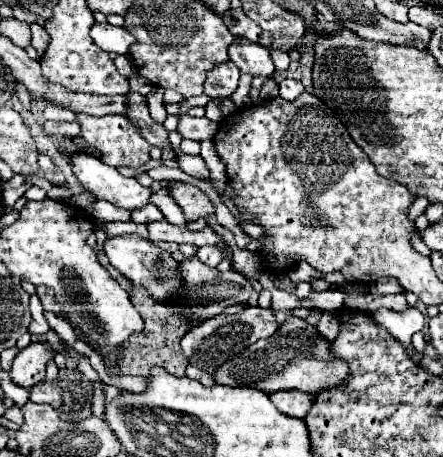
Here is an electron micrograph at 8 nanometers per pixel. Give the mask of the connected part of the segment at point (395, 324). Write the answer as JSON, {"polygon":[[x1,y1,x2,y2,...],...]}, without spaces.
{"polygon":[[380,308,380,310,376,310,372,314,372,318,380,326,384,326,404,346,408,358,412,358,416,364,420,364,422,354,411,344,412,334,420,332,424,328,424,324,426,324,426,318,418,308,406,308,402,312]]}

